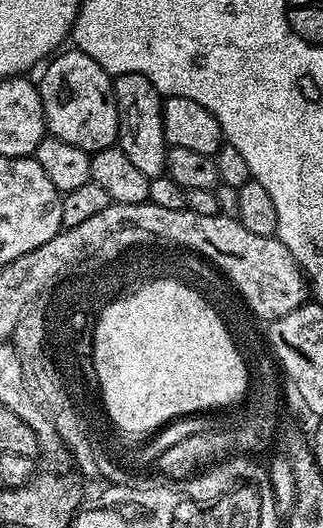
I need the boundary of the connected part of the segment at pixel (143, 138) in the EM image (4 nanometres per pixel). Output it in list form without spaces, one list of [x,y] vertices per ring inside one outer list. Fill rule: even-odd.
[[[128,72],[113,79],[114,99],[118,105],[118,140],[116,145],[128,156],[129,162],[144,172],[144,176],[161,178],[166,173],[166,137],[162,115],[163,95],[148,80],[148,76]]]

